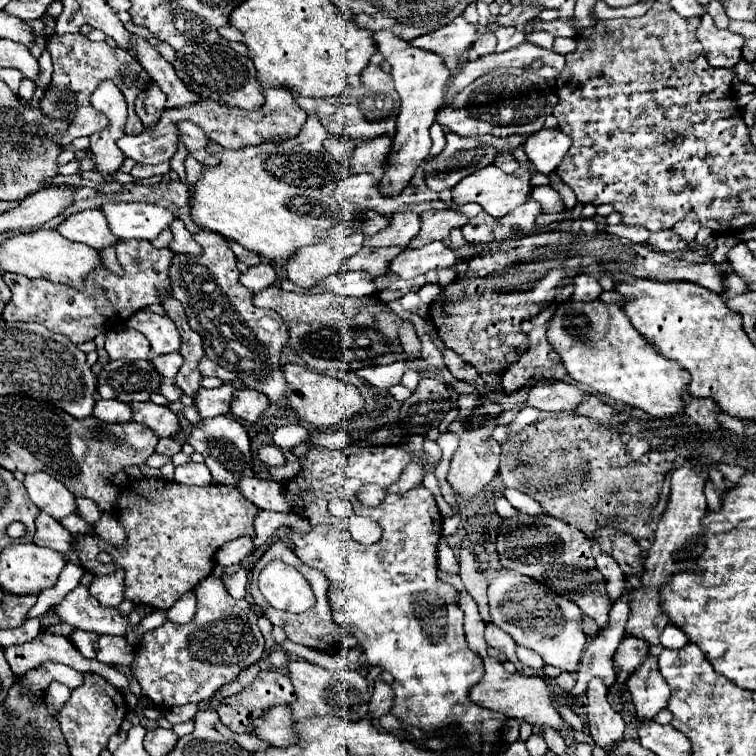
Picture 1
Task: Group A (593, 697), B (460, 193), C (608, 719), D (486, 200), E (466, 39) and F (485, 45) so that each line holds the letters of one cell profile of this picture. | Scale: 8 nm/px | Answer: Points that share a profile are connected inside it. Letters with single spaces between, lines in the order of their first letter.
A C
B D
E
F

